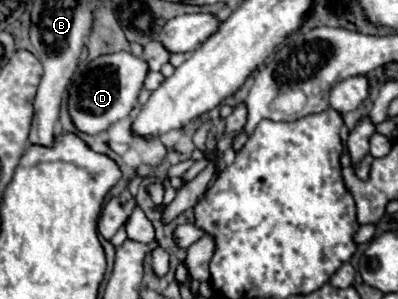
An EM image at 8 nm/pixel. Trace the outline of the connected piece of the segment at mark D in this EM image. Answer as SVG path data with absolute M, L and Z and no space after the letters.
M130 52L106 54L92 60L88 68L74 78L74 84L70 88L68 110L76 128L86 134L98 134L108 130L114 122L126 118L138 100L146 74L148 74L146 60L136 58Z

